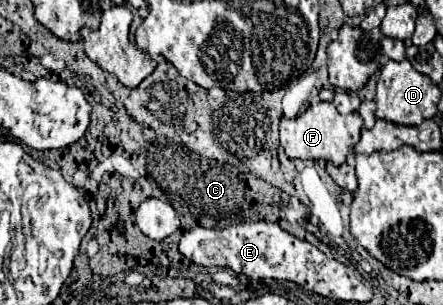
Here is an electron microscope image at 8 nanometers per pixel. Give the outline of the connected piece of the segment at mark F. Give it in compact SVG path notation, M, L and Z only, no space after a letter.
M318 102L310 104L302 114L296 118L282 118L280 120L280 144L288 158L300 160L328 160L334 166L346 162L352 146L360 140L362 118L358 112L340 114L332 102Z

